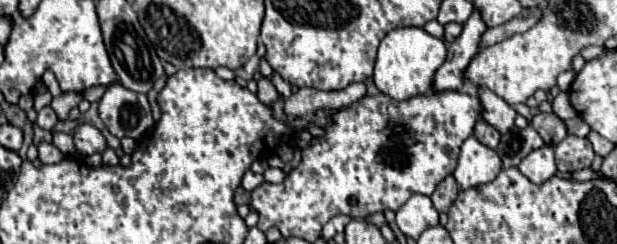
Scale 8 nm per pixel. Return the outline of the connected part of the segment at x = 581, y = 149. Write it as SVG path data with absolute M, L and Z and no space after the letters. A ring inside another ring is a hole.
M568 135L554 149L556 149L556 165L558 165L558 171L562 173L574 173L574 171L586 169L594 161L592 143L576 135Z

